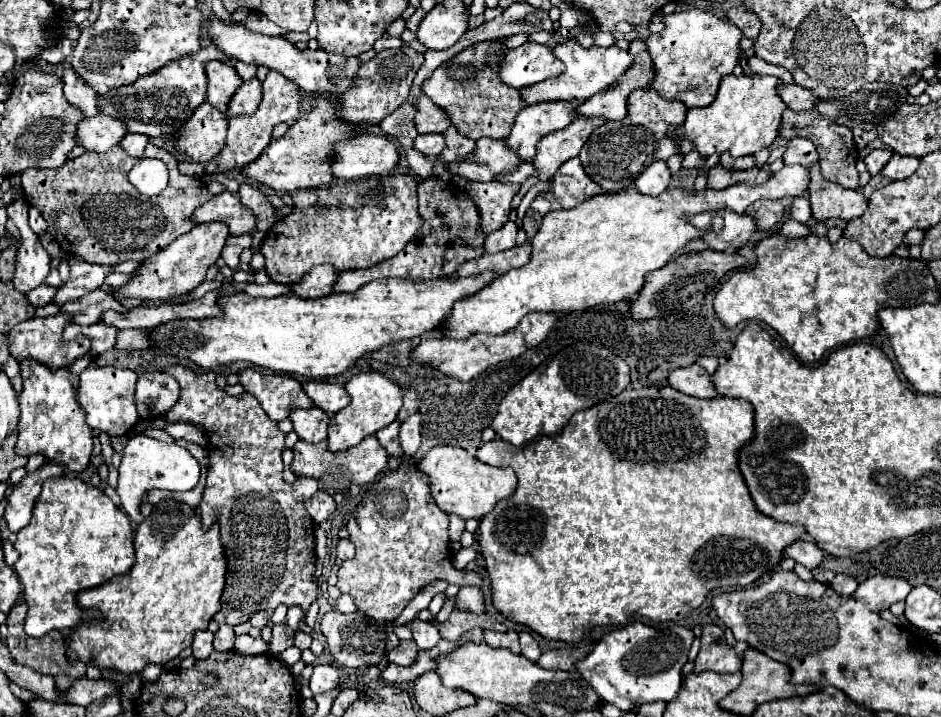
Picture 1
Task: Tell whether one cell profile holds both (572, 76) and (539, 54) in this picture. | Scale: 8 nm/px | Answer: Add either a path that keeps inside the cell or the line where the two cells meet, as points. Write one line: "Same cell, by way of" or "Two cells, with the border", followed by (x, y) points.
Two cells, with the border (521, 89), (539, 84), (548, 78), (555, 78), (564, 72), (564, 63), (561, 63), (561, 60), (552, 52), (553, 49)

